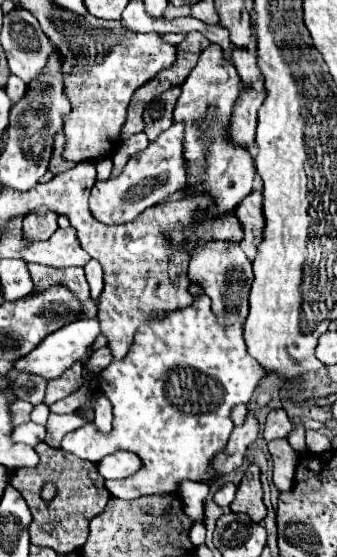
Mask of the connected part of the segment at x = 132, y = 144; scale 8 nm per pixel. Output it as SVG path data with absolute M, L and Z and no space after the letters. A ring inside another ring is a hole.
M141 132L141 134L131 136L131 138L129 138L129 140L125 140L125 142L121 142L121 146L118 146L117 150L113 153L111 177L119 176L125 164L127 164L127 160L129 160L133 154L141 152L145 146L149 146L149 140L147 140L147 136L145 136L143 132Z

